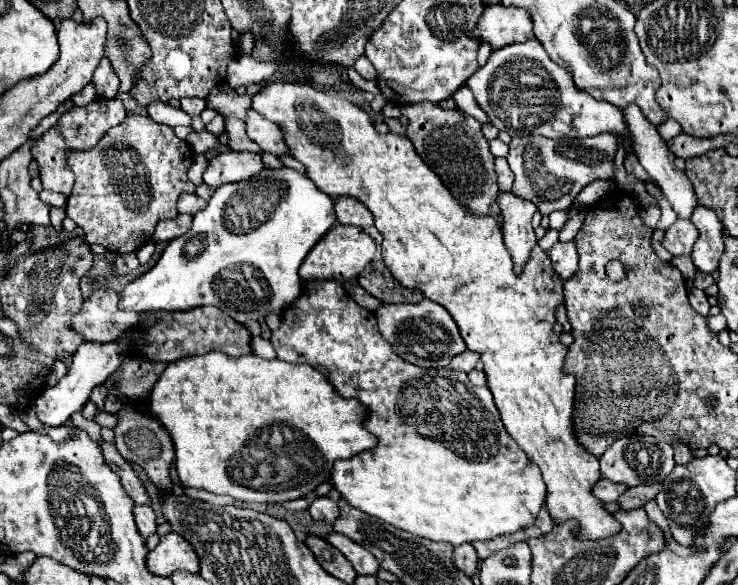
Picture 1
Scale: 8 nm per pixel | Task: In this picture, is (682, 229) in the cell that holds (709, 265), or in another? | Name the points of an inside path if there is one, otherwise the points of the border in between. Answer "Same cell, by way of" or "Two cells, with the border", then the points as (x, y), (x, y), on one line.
Two cells, with the border (690, 219), (692, 221), (692, 224), (696, 226), (699, 232), (699, 236), (696, 240), (696, 243), (694, 244), (694, 249), (691, 257)

